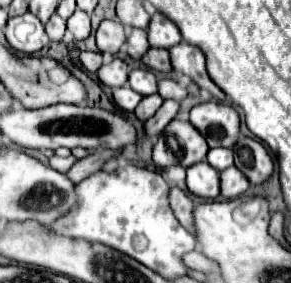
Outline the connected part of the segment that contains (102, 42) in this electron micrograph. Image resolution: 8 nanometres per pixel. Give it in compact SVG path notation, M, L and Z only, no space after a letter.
M103 20L97 28L95 38L97 38L97 46L101 52L117 54L125 42L125 28L117 20Z

